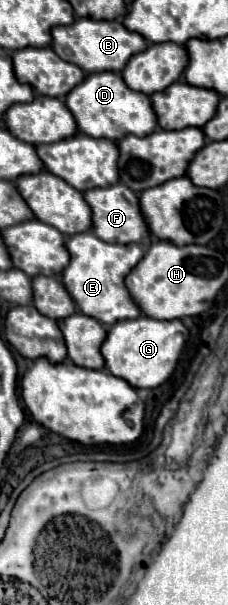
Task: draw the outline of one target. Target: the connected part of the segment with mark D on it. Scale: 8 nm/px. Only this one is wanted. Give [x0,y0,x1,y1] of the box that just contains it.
[65,72,157,140]

